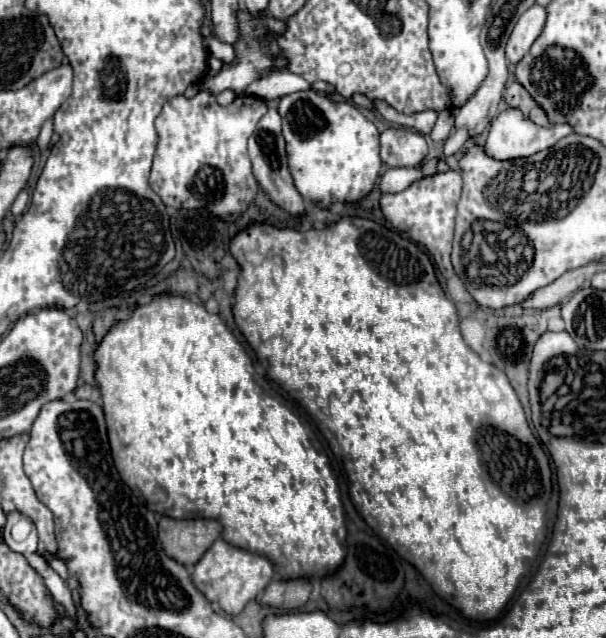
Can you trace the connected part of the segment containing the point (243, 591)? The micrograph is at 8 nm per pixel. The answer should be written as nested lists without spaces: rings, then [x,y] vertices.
[[[219,538],[211,546],[211,550],[207,550],[207,554],[195,564],[193,582],[195,586],[199,586],[199,590],[203,590],[209,602],[219,602],[223,612],[239,614],[247,602],[255,600],[267,588],[273,574],[275,574],[275,566],[269,558],[237,548]]]

